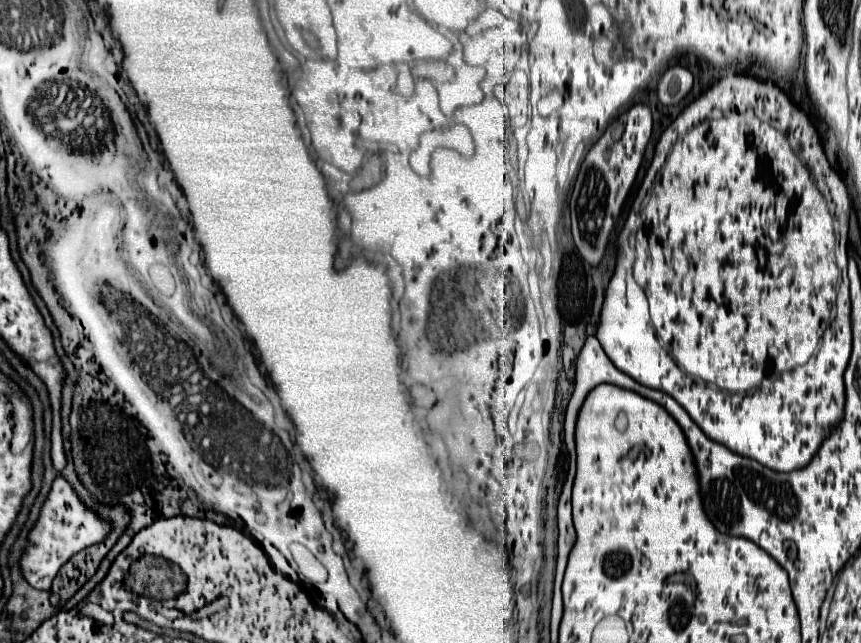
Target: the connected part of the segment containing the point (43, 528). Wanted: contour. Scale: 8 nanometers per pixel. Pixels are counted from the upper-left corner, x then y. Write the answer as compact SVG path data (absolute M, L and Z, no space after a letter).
M57 476L53 482L53 488L49 492L49 498L41 508L39 522L35 524L35 528L29 534L29 544L27 544L27 550L21 560L23 576L27 578L27 582L31 582L31 586L35 586L39 590L47 590L47 586L51 586L57 570L73 554L77 554L79 550L85 550L93 544L101 544L109 532L111 532L111 522L101 518L97 512L93 512L91 508L87 508L81 502L81 498L73 490L73 486L67 482L67 478Z

